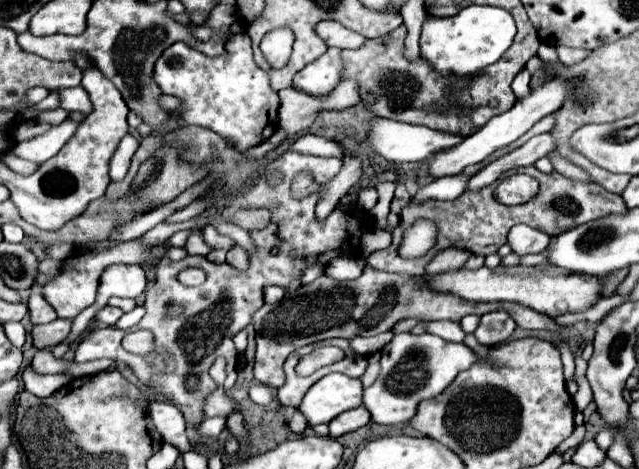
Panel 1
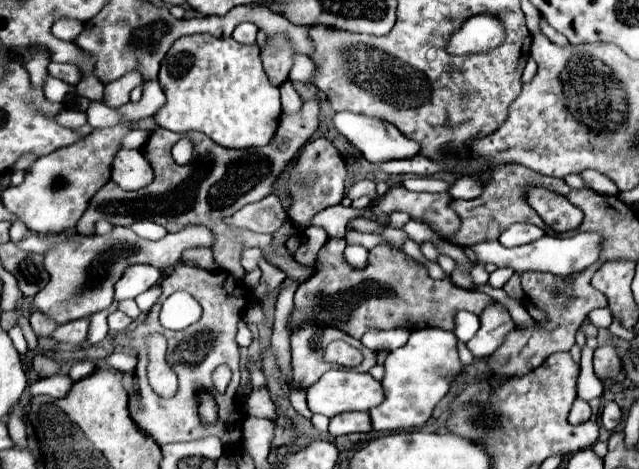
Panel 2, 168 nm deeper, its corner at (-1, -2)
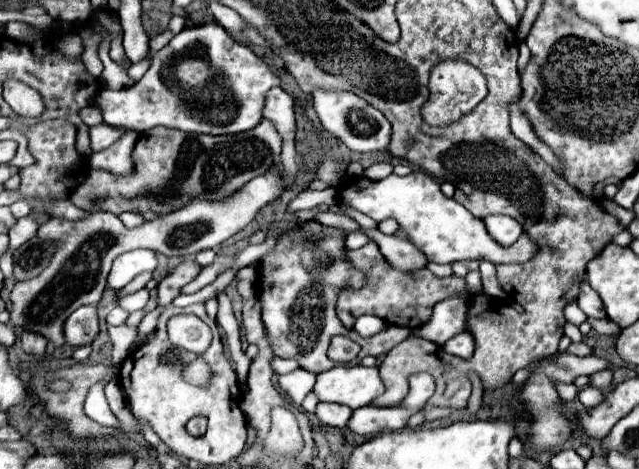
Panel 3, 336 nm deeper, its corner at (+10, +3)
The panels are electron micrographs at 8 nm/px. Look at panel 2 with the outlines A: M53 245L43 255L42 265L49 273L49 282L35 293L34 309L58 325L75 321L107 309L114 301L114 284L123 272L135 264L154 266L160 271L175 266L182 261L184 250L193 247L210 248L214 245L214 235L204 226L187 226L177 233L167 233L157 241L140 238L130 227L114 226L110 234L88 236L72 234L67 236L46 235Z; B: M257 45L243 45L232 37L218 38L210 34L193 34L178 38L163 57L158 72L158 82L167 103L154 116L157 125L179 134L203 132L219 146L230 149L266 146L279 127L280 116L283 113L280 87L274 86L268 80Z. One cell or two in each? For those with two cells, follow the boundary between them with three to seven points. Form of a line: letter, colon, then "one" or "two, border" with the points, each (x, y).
A: one
B: one

